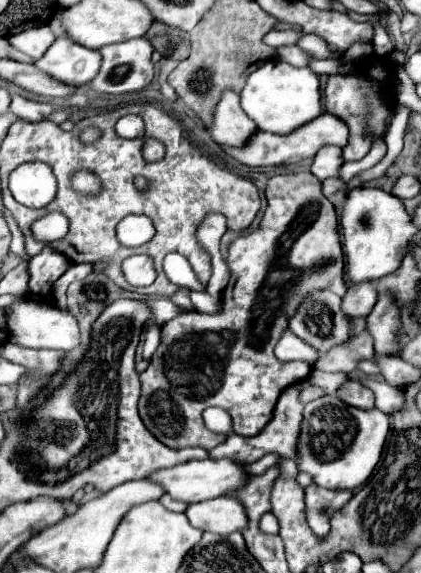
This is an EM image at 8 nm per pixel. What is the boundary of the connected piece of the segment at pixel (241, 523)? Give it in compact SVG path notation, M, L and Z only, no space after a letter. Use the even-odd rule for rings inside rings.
M227 495L203 503L191 503L185 515L193 527L219 535L229 535L233 531L243 531L247 527L247 513L243 505Z

